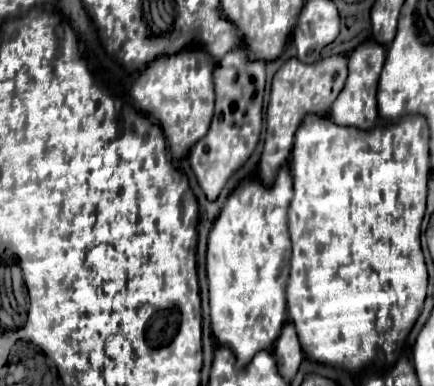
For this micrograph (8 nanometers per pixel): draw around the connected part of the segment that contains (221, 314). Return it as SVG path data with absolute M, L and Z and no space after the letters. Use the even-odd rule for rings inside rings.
M281 168L271 188L265 188L259 180L241 182L225 202L223 212L215 220L207 246L207 280L209 280L209 304L211 304L211 330L221 346L235 352L237 364L247 366L251 358L261 350L271 350L279 338L281 328L287 322L285 310L285 282L289 274L289 228L287 208L293 198L293 182L289 168Z

